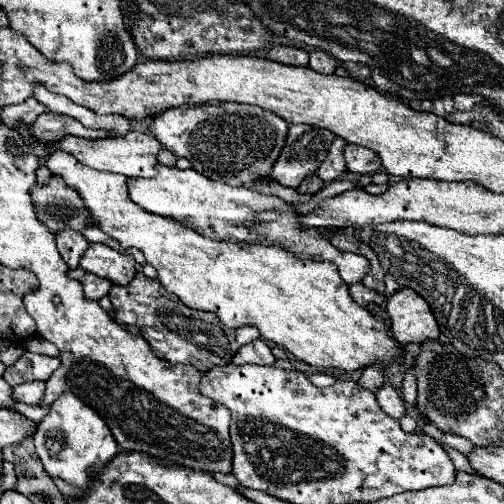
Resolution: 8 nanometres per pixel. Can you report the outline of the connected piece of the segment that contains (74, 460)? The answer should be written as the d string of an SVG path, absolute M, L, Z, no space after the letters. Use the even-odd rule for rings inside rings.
M64 393L60 399L56 399L52 411L40 421L32 439L36 445L36 455L40 457L46 473L82 489L86 489L94 475L118 455L118 443L108 425L100 419L100 415L96 415L96 411L92 411L72 393Z

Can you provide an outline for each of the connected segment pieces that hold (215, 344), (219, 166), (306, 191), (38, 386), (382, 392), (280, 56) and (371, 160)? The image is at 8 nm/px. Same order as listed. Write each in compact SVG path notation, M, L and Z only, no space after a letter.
M136 273L128 285L112 285L108 295L116 309L116 321L120 325L138 327L154 355L170 363L194 365L202 373L214 365L228 365L242 345L260 337L258 329L252 325L228 329L214 313L186 307L176 295L168 293L158 279L148 279L144 273Z
M204 103L172 107L150 119L150 133L176 157L192 161L194 169L214 181L248 185L270 173L280 155L288 125L266 109L244 103Z
M310 175L308 179L304 179L304 183L298 187L300 195L314 195L324 187L324 181L318 175Z
M30 381L30 383L22 383L22 385L14 387L12 395L16 401L28 403L28 405L40 405L40 401L44 397L44 389L46 389L44 381Z
M384 383L382 387L378 387L378 389L374 391L374 395L376 395L380 407L382 407L388 415L400 419L400 417L406 413L404 401L400 399L400 395L396 393L396 389L394 389L392 385L386 385L386 383Z
M276 45L266 55L268 55L268 59L274 59L274 61L286 63L286 65L308 65L308 53L300 47L292 47L292 45Z
M348 143L344 149L344 159L346 159L348 171L352 173L370 175L380 169L380 157L372 149L366 149L360 145Z

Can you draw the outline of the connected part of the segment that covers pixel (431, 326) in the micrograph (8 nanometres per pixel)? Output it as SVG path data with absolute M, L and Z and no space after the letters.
M402 287L388 299L386 313L392 323L394 339L402 345L422 343L440 335L430 305L410 287Z

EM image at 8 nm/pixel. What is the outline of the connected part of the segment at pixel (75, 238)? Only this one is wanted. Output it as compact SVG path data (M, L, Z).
M64 229L64 231L58 231L58 233L56 233L56 245L58 245L60 255L62 255L64 261L68 263L68 267L76 269L82 253L84 253L86 247L88 247L88 241L84 239L84 235L82 235L80 231Z

